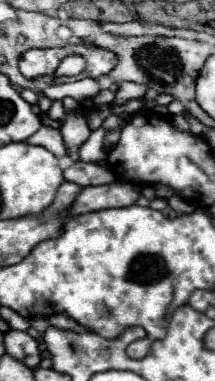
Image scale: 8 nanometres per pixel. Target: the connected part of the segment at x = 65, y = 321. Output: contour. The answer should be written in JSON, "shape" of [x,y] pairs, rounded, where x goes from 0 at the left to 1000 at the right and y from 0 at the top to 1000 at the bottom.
{"shape":[[[247,824],[228,835],[228,850],[256,850],[256,861],[330,861],[330,871],[414,871],[405,861],[386,861],[377,850],[330,840],[312,824]]]}

